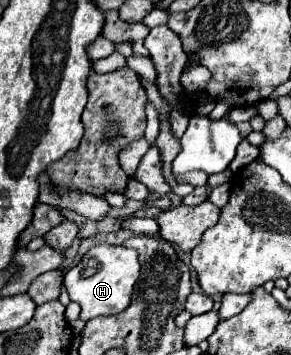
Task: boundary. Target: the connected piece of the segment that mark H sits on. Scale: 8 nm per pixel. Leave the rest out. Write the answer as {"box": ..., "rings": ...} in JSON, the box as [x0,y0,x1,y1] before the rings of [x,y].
{"box":[64,246,140,322],"rings":[[[94,246],[90,248],[84,258],[64,274],[64,286],[70,294],[70,300],[78,302],[82,306],[80,320],[88,322],[96,316],[108,316],[108,314],[120,314],[124,308],[128,308],[132,300],[134,284],[140,276],[140,264],[134,250],[126,246]]]}

